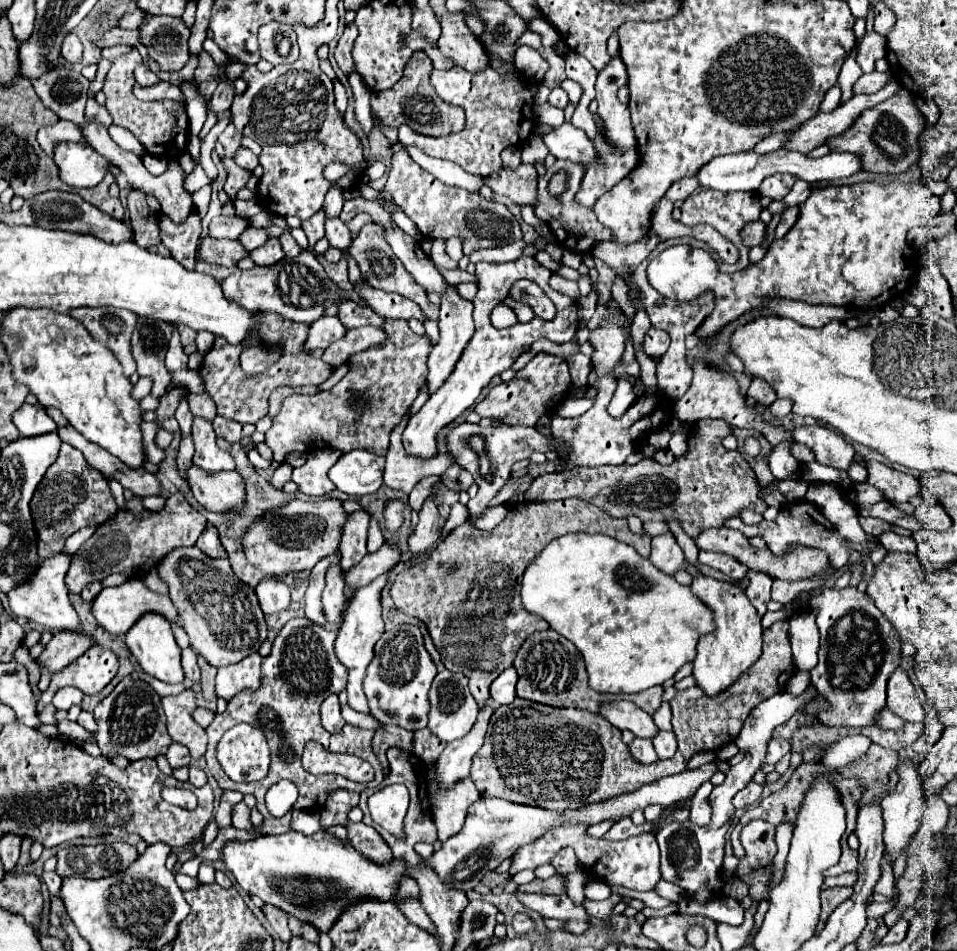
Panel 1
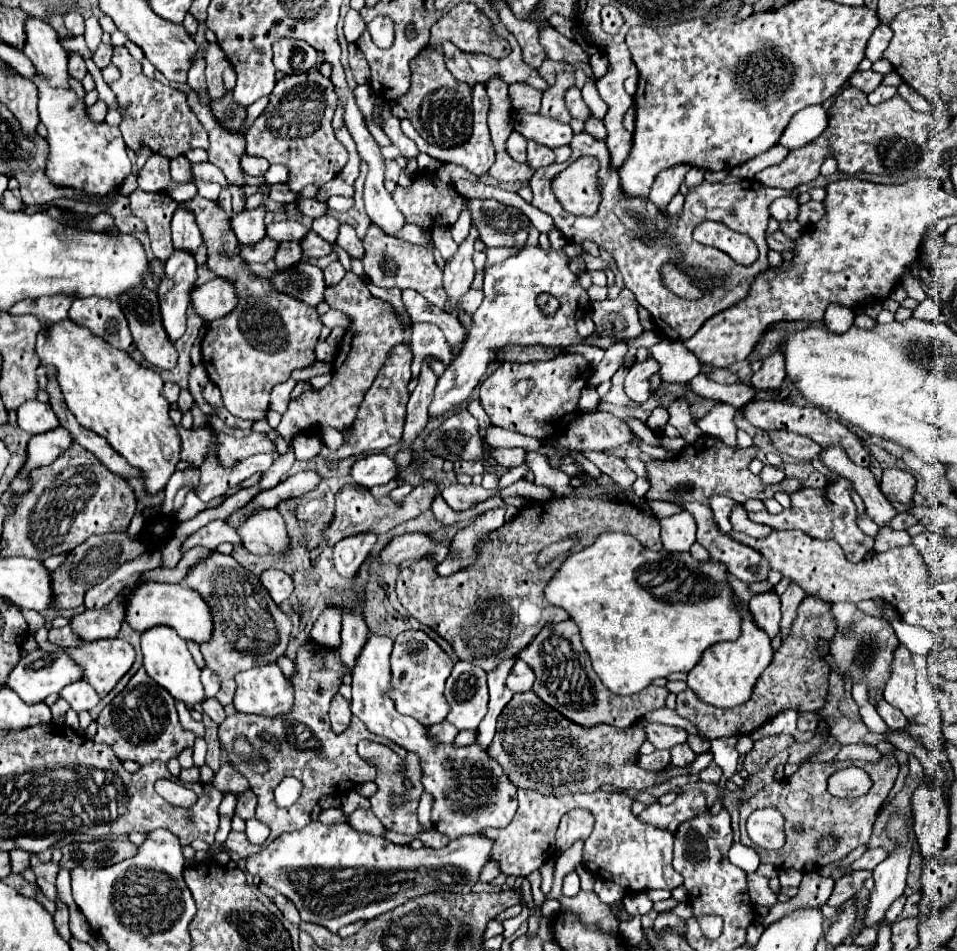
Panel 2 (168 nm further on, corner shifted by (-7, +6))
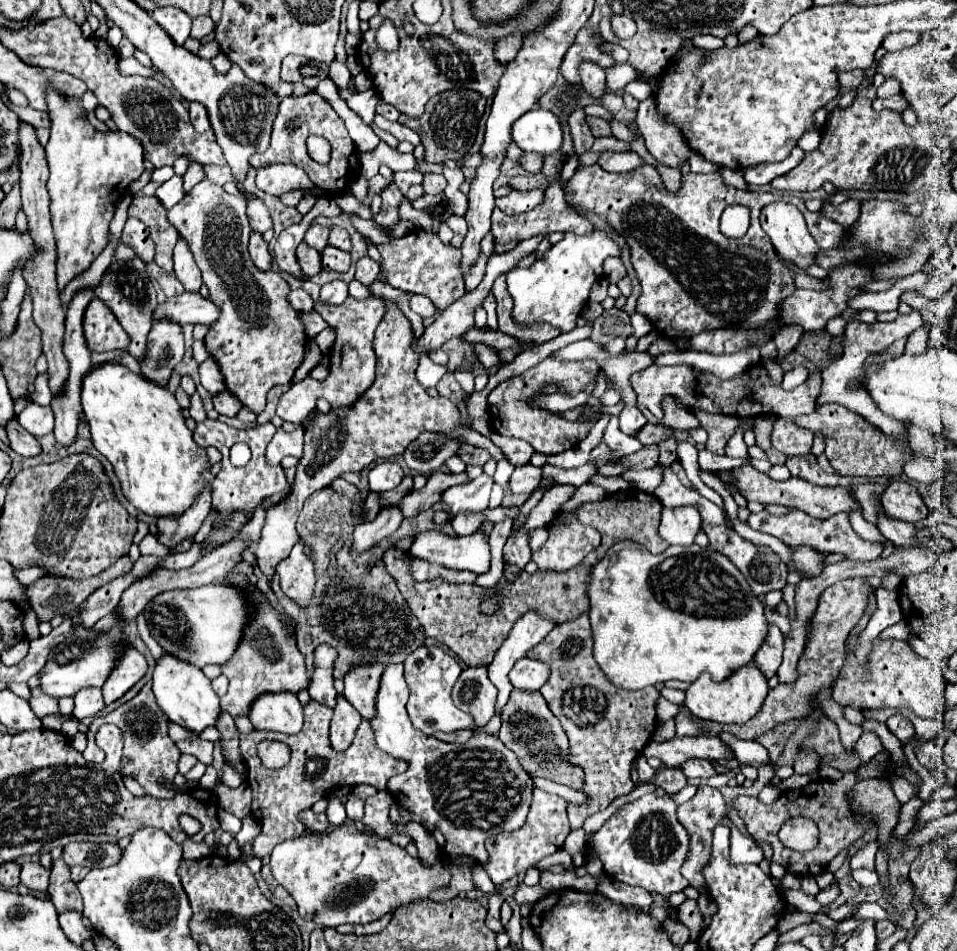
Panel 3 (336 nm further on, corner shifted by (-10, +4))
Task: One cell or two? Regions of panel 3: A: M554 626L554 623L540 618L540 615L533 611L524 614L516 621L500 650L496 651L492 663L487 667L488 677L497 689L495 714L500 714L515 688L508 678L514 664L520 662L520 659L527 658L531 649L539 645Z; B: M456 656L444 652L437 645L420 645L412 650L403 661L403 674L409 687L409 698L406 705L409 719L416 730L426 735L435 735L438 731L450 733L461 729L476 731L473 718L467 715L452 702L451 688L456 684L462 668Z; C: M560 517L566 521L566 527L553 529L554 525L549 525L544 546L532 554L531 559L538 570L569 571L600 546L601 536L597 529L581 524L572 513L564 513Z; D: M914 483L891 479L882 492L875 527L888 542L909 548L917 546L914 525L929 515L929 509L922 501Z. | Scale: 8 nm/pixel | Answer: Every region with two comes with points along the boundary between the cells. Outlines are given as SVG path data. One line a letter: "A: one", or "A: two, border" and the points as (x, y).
A: one
B: one
C: one
D: two, border (880, 504), (888, 515), (913, 524)

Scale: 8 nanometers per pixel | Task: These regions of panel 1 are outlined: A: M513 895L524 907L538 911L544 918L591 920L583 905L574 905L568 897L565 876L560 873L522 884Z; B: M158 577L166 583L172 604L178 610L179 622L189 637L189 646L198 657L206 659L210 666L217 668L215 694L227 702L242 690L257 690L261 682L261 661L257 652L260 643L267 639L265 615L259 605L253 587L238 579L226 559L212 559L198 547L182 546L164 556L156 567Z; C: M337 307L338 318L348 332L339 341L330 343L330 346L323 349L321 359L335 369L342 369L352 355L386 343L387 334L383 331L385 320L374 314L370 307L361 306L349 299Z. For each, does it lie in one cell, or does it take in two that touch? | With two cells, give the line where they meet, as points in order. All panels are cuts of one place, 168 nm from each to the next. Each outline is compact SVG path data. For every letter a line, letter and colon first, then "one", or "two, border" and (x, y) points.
A: two, border (517, 890), (557, 895), (566, 894)
B: two, border (256, 652), (251, 649), (240, 660), (217, 668)
C: two, border (382, 328), (363, 325), (348, 330)

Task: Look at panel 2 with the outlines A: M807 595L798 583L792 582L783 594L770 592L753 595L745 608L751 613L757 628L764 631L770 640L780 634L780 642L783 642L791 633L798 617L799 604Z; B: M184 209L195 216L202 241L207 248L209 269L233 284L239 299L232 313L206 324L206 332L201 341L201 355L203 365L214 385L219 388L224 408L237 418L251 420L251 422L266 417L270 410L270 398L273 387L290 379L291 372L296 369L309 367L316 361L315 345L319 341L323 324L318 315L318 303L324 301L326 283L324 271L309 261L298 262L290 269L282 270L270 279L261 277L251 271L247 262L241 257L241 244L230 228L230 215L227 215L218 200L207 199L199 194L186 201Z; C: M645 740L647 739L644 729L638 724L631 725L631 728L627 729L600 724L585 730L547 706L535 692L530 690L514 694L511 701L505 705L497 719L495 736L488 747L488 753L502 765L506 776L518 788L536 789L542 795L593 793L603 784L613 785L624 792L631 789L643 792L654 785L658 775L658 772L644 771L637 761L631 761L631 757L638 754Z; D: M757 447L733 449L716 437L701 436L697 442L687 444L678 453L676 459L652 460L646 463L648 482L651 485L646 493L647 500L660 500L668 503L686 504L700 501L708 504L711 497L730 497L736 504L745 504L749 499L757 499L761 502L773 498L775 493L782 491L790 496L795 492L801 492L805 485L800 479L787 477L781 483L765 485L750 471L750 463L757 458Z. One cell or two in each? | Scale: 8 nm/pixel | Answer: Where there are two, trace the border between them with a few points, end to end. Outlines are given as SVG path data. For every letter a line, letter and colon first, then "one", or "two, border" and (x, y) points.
A: two, border (779, 595), (781, 613), (779, 622), (780, 633)
B: two, border (269, 279), (279, 291), (295, 296), (314, 307)
C: one
D: one

